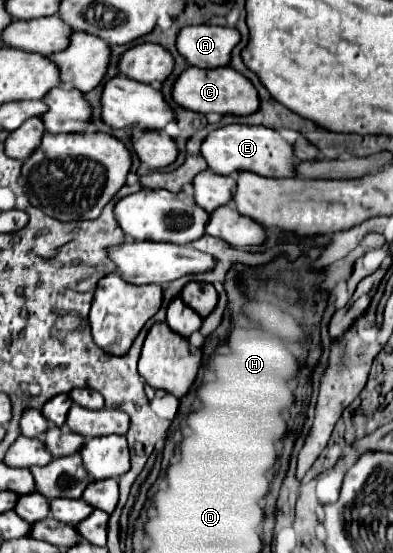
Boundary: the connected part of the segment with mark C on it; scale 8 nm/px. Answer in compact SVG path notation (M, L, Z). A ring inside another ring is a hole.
M187 67L173 85L173 101L185 109L197 113L219 115L251 115L259 111L259 93L255 85L233 67L219 67L215 71L203 71L199 67Z

